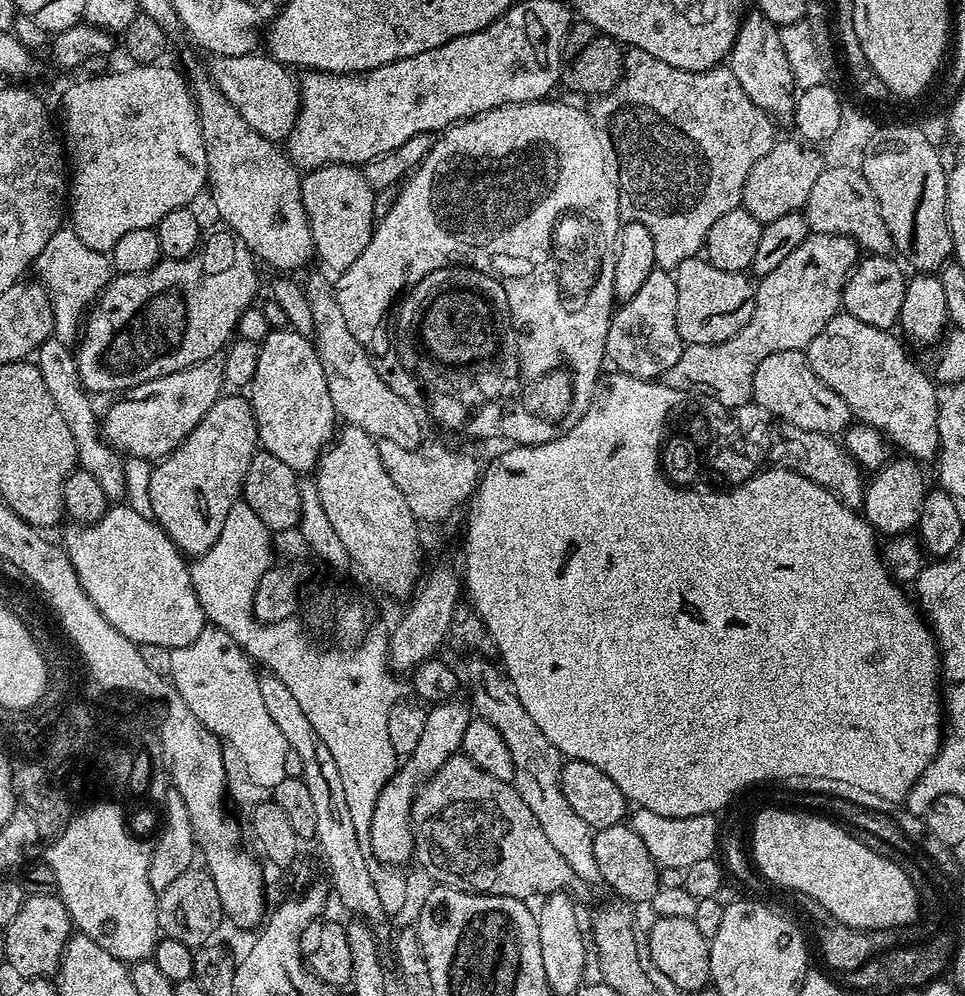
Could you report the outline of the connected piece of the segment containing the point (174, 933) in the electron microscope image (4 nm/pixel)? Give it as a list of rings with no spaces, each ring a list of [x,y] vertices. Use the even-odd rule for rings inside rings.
[[[193,866],[178,876],[158,893],[158,922],[161,933],[169,940],[182,942],[186,947],[196,950],[207,945],[212,935],[220,928],[220,920],[225,919],[222,910],[222,898],[218,898],[218,889],[214,886],[214,878],[200,866]]]

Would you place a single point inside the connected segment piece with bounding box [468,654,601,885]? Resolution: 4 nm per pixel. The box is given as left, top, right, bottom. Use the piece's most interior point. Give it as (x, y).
(537, 763)

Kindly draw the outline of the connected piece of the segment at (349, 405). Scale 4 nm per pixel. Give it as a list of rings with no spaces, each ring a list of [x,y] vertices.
[[[312,276],[308,280],[308,284],[303,285],[303,290],[310,304],[310,314],[314,314],[316,353],[322,362],[322,370],[326,374],[326,386],[330,386],[330,402],[334,402],[337,417],[345,425],[366,430],[366,434],[370,434],[376,440],[398,442],[398,446],[406,446],[407,448],[421,447],[419,420],[421,417],[418,415],[417,409],[413,408],[399,391],[391,389],[386,382],[382,382],[378,370],[372,365],[372,357],[360,345],[358,338],[354,338],[354,334],[350,334],[350,326],[346,326],[346,318],[342,318],[342,310],[338,310],[333,285],[329,281],[327,284],[320,276]]]

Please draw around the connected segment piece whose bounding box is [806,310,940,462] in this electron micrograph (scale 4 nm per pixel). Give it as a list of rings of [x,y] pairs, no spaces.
[[[841,310],[822,326],[822,334],[808,343],[806,355],[814,374],[846,402],[859,423],[878,429],[895,447],[897,444],[905,448],[911,459],[932,462],[940,451],[936,425],[938,388],[908,357],[900,345],[901,337],[892,335],[896,334],[886,328],[858,322],[858,318]]]

